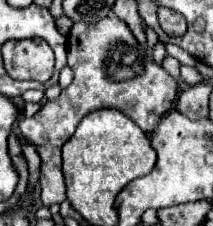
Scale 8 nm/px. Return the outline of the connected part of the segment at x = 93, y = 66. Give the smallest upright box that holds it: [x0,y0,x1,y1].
[18,16,178,208]

